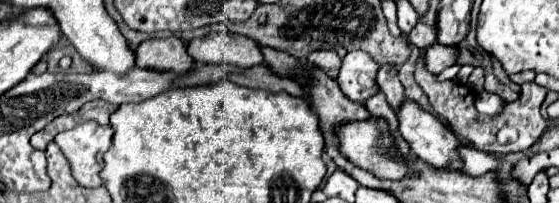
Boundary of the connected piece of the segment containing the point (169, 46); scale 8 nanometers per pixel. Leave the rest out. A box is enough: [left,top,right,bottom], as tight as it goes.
[134,39,194,73]

